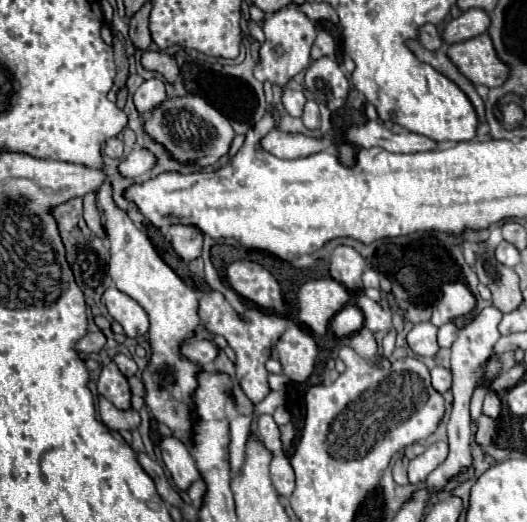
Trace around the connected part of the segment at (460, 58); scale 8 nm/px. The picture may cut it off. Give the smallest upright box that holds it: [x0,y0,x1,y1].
[445,32,509,88]

